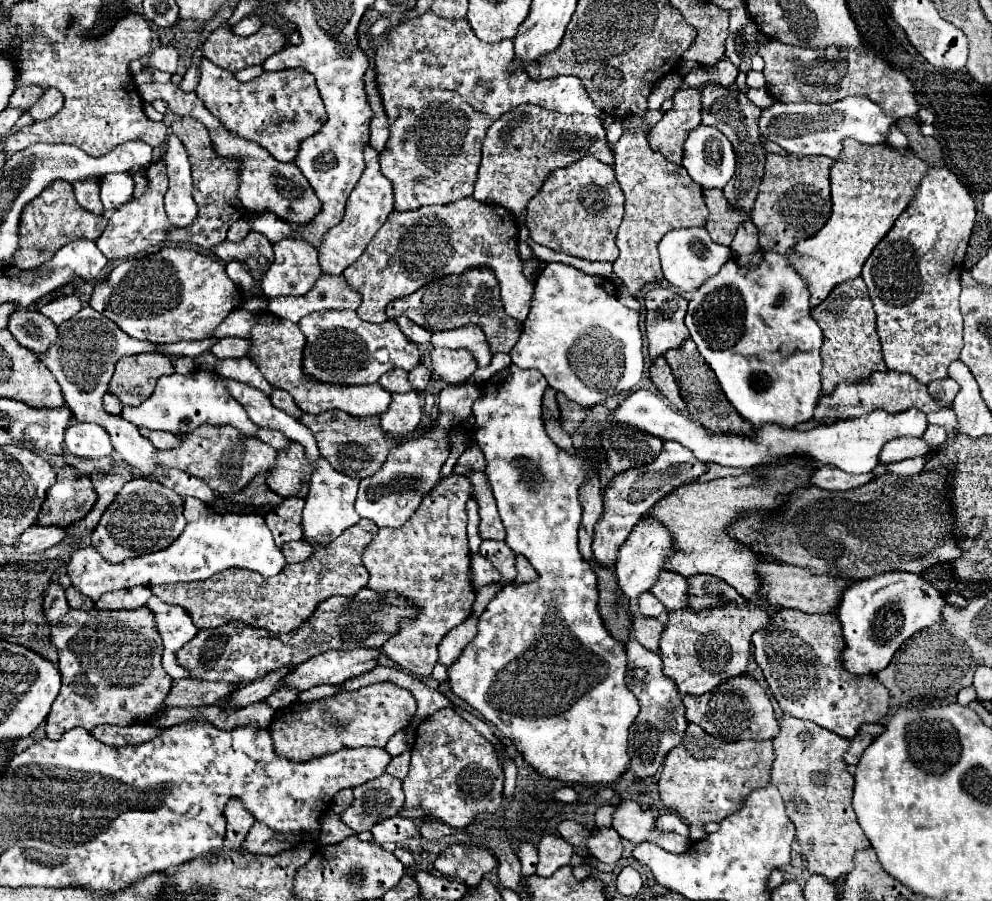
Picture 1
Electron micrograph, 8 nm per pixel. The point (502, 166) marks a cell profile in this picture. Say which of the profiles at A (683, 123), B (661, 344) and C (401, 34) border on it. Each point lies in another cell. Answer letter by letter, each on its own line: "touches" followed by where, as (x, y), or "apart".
A: apart
B: apart
C: touches (514, 108)

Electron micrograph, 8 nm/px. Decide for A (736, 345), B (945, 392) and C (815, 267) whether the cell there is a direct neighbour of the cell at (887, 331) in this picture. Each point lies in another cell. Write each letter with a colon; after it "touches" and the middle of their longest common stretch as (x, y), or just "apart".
A: apart
B: touches (936, 379)
C: touches (894, 222)

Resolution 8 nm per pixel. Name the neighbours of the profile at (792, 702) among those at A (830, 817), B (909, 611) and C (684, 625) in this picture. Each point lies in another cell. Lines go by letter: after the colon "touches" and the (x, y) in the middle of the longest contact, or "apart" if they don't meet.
A: touches (817, 724)
B: touches (841, 653)
C: touches (756, 630)

